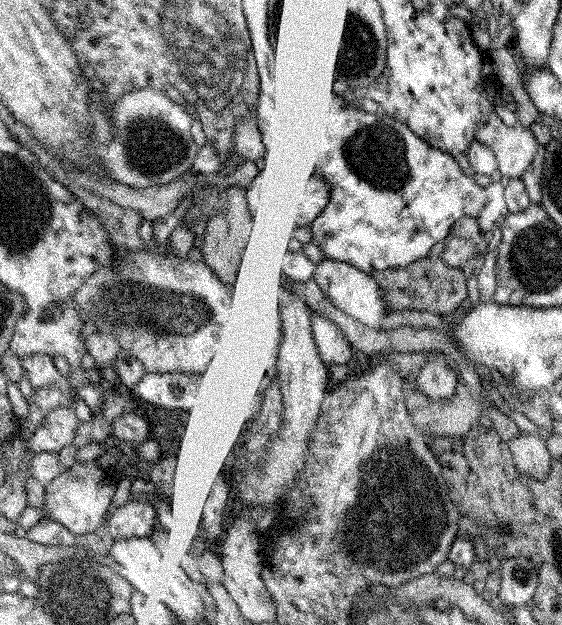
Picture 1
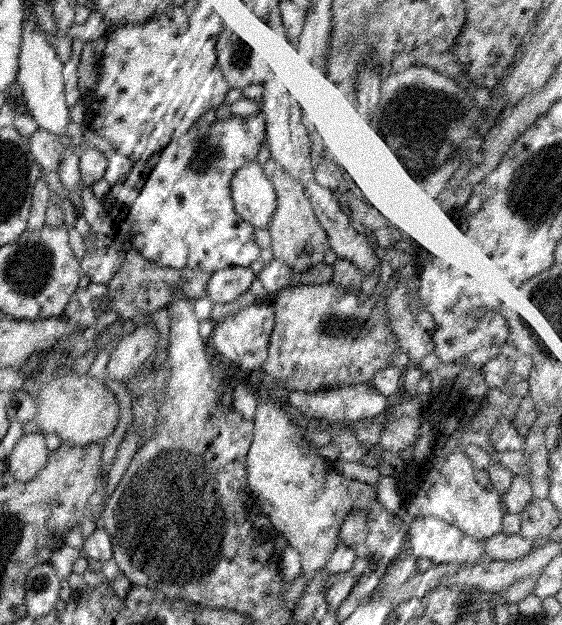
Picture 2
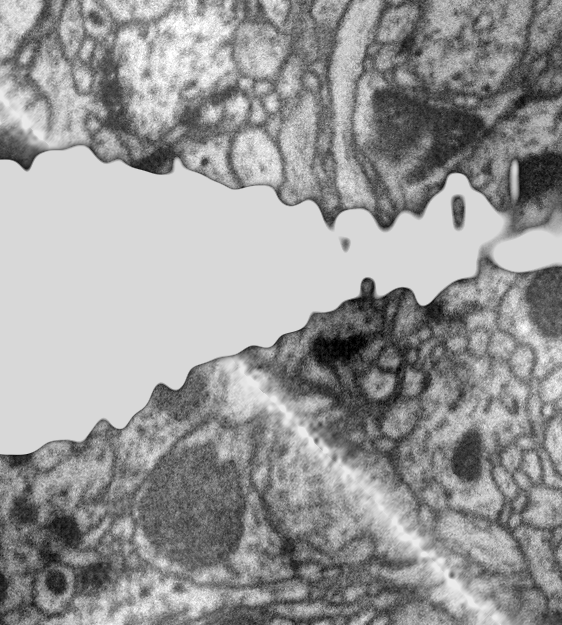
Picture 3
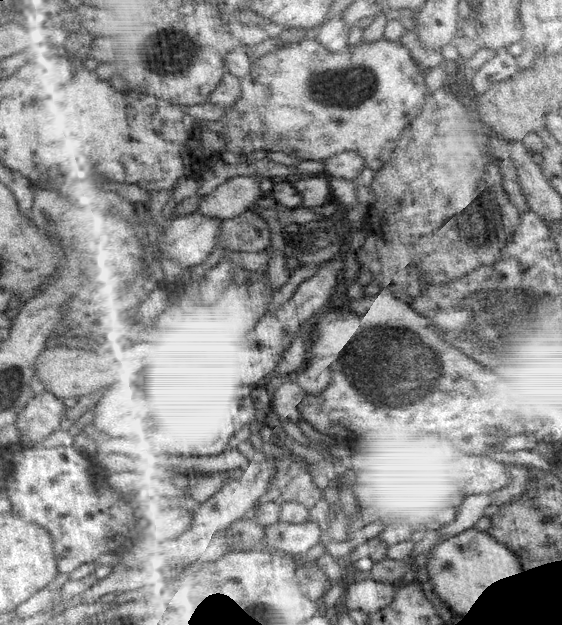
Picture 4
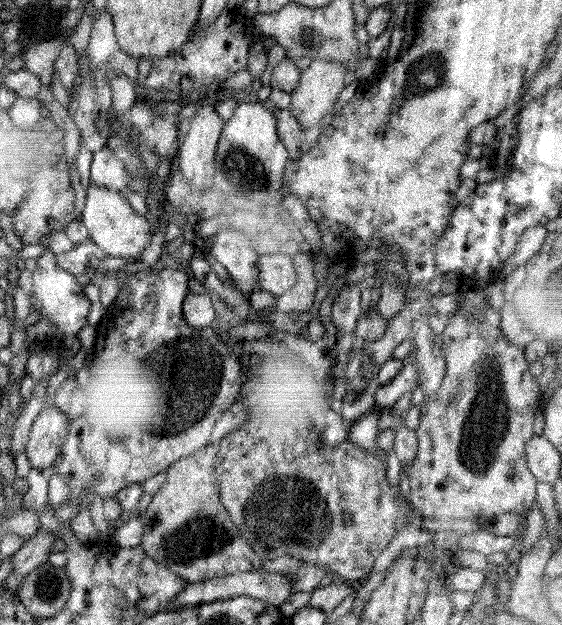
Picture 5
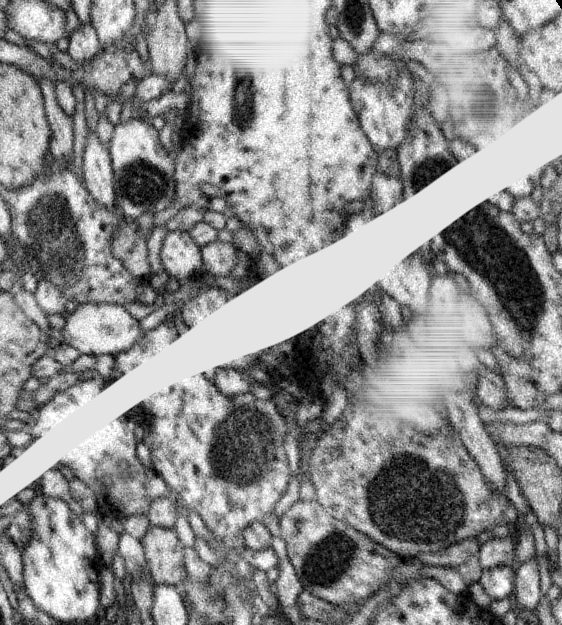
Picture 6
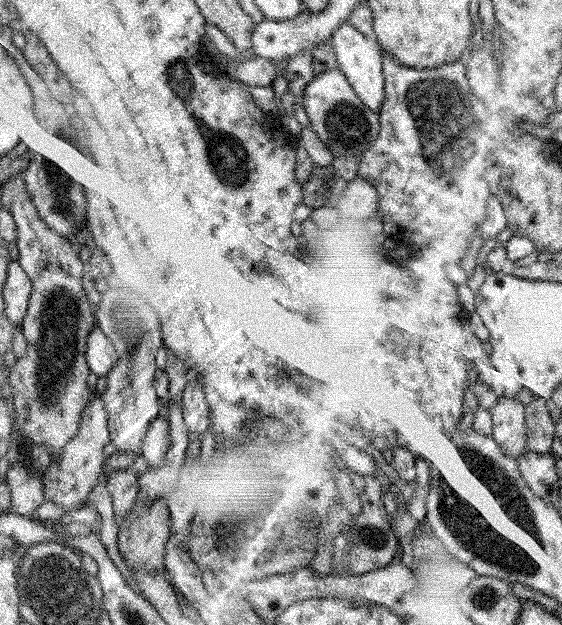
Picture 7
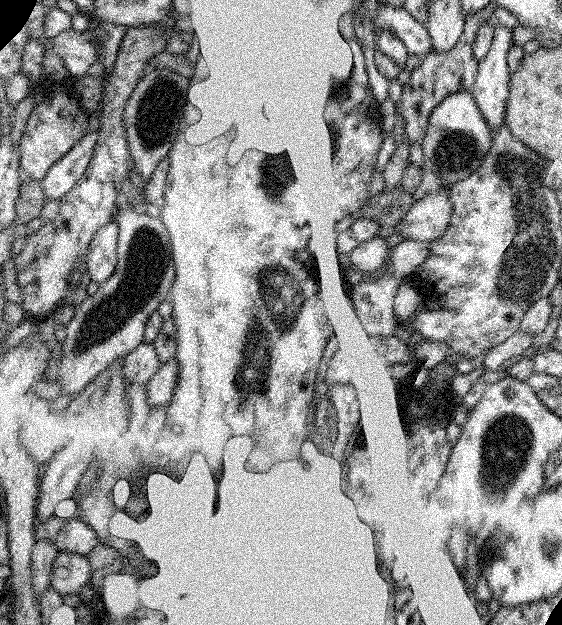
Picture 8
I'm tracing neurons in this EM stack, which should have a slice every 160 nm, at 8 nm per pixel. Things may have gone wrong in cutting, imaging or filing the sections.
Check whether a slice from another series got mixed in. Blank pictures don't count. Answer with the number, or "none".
none

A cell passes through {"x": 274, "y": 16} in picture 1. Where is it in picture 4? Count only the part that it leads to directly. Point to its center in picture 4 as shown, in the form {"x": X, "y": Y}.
{"x": 40, "y": 416}

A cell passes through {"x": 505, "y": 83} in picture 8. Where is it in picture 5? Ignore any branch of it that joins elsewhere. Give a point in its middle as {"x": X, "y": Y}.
{"x": 197, "y": 165}

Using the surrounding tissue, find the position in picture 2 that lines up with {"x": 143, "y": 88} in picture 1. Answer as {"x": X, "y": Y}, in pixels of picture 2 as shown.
{"x": 421, "y": 77}

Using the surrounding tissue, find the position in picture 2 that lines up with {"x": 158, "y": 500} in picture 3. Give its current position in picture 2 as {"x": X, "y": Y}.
{"x": 136, "y": 508}

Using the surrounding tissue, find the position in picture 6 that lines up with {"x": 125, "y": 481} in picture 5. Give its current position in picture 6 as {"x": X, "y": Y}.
{"x": 252, "y": 547}

